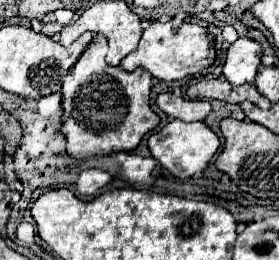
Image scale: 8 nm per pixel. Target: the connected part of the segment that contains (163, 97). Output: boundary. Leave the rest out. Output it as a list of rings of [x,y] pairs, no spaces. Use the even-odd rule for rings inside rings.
[[[173,93],[157,95],[155,103],[171,119],[181,119],[181,121],[203,121],[211,111],[209,101],[191,101],[185,97],[175,97]]]

